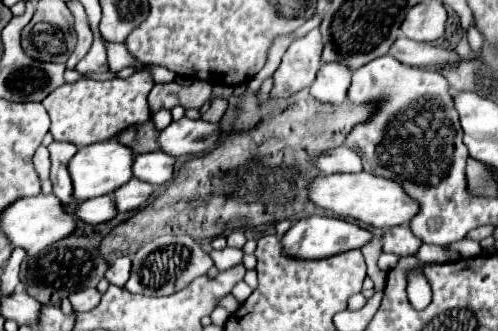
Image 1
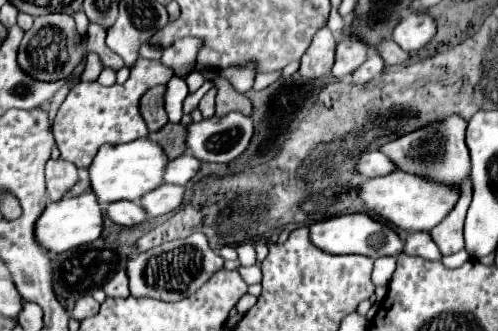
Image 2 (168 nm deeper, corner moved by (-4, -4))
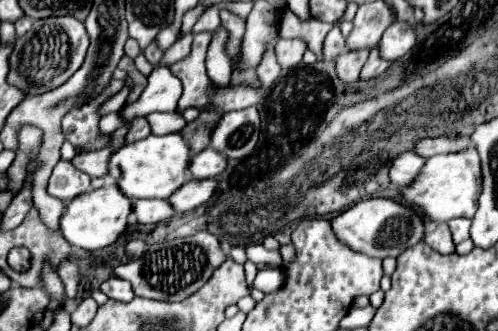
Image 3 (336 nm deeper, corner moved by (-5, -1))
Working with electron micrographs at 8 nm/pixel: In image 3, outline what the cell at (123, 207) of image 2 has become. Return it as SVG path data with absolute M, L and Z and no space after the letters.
M132 201L132 213L138 223L160 223L176 215L176 211L168 205L168 201Z

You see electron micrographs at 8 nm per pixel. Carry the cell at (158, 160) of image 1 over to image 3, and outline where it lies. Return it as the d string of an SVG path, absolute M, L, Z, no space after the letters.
M204 149L192 157L188 165L188 177L190 179L212 179L220 175L224 167L226 167L226 159L218 151Z

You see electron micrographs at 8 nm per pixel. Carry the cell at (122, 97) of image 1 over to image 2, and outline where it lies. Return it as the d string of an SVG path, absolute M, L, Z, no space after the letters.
M139 58L137 64L131 68L129 80L121 86L101 86L97 82L83 80L75 84L65 102L59 106L53 124L53 136L57 148L61 150L61 158L73 162L77 168L87 168L103 144L125 144L137 138L147 138L149 130L139 114L139 98L147 88L165 84L171 76L171 70L163 66L159 60Z

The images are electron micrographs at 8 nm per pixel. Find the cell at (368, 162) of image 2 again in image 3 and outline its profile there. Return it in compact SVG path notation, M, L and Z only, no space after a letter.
M400 153L400 157L396 157L396 161L392 161L392 165L388 167L388 175L390 175L390 183L396 187L404 187L408 183L412 183L412 179L418 175L420 167L424 165L424 159L418 157L416 153Z

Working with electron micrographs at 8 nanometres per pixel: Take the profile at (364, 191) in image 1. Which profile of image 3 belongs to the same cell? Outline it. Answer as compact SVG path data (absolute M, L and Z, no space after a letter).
M470 145L470 149L462 153L448 153L448 155L436 155L426 159L424 169L420 169L412 185L406 185L402 189L402 197L410 207L420 209L424 219L434 223L446 223L456 217L472 219L478 207L480 189L482 189L480 157L474 145Z

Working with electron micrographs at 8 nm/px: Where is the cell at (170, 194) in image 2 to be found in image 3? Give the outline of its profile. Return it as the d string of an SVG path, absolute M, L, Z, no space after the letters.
M204 179L204 181L186 181L176 193L172 193L172 197L168 197L172 209L176 209L178 213L186 213L192 211L204 203L210 201L210 197L216 191L216 181L214 179Z

